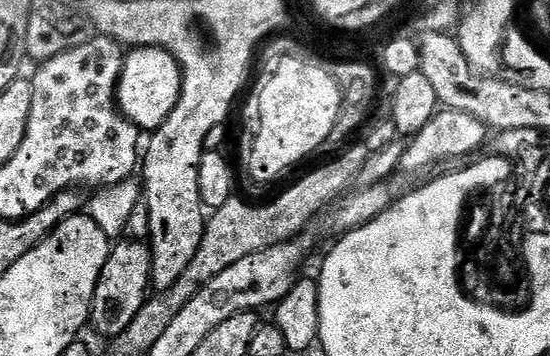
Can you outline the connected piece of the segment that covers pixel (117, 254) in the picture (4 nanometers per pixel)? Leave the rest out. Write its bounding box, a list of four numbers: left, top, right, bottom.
[90,241,151,340]

